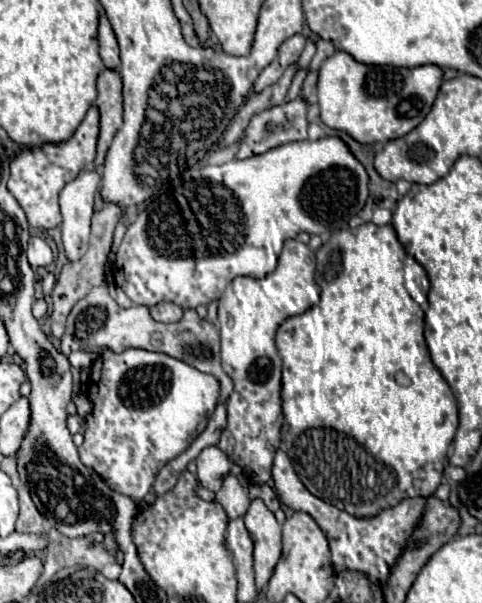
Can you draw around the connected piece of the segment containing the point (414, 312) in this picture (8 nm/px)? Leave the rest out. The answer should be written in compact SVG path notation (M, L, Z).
M372 222L360 224L358 228L338 230L334 232L318 250L316 250L316 284L320 286L320 301L312 310L290 316L276 334L276 348L282 346L282 410L284 410L284 424L282 424L282 450L290 456L292 466L302 480L302 484L318 498L334 504L340 510L346 510L352 516L376 516L378 510L394 506L394 488L396 488L396 504L404 498L414 496L430 496L438 488L444 472L444 458L448 452L448 444L452 444L456 428L458 428L458 406L456 398L438 372L434 368L424 338L424 318L429 307L428 291L430 281L426 270L409 255L400 244L394 228L390 224L376 226Z

